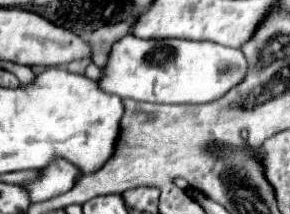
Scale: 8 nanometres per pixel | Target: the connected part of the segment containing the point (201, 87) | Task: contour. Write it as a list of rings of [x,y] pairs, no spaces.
[[[131,34],[115,42],[99,86],[109,94],[139,102],[207,104],[225,96],[235,84],[241,84],[245,76],[247,60],[241,50],[215,42],[143,40]]]

